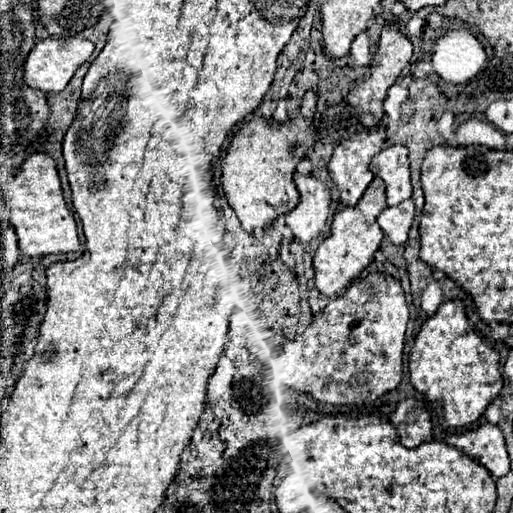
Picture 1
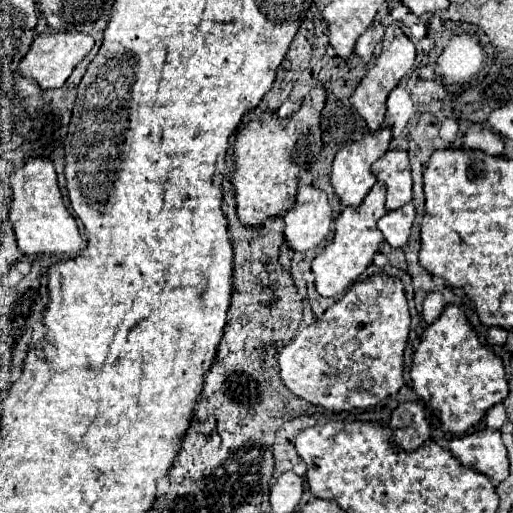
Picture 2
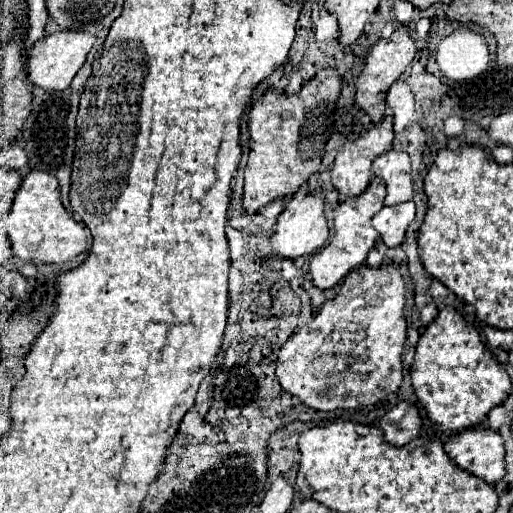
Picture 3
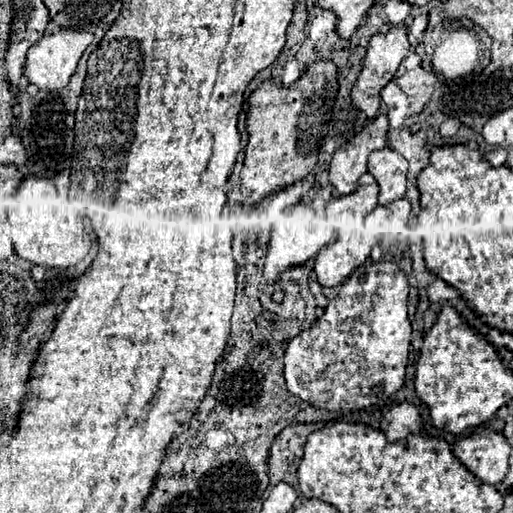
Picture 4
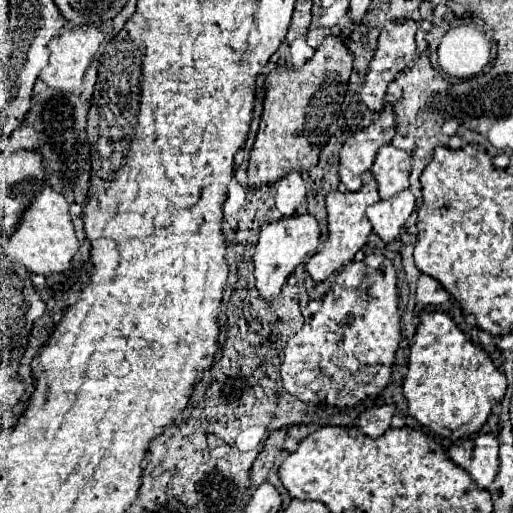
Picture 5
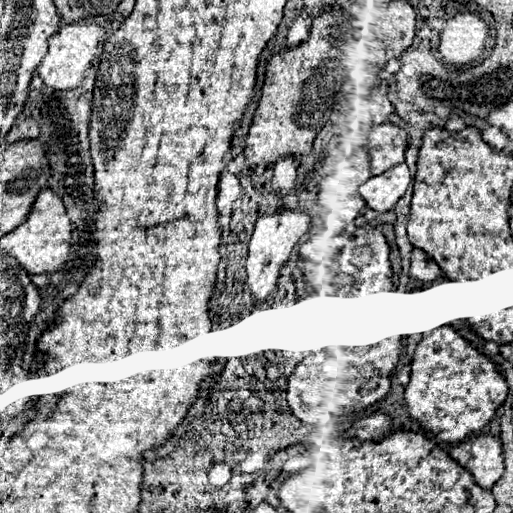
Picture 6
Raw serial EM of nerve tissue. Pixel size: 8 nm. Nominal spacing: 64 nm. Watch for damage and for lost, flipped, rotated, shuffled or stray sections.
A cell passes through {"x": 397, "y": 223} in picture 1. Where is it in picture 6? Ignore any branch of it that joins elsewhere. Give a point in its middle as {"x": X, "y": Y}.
{"x": 381, "y": 192}

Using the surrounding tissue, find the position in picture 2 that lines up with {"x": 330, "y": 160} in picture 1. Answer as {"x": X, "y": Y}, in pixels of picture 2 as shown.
{"x": 332, "y": 165}

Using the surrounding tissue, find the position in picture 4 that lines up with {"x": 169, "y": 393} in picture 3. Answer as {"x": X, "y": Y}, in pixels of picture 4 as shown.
{"x": 175, "y": 393}

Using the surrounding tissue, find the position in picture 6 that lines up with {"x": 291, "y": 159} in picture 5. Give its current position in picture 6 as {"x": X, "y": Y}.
{"x": 286, "y": 148}

